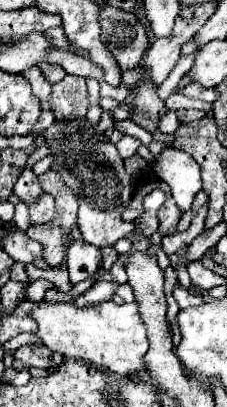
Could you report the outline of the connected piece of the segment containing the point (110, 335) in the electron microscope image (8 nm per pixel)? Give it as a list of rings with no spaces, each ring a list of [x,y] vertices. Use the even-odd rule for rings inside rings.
[[[42,301],[40,307],[34,309],[32,317],[36,317],[40,329],[40,341],[66,359],[86,361],[94,367],[102,367],[118,375],[130,375],[146,369],[144,355],[148,351],[148,335],[136,303],[116,305],[106,301],[78,309],[72,303],[50,305]]]

